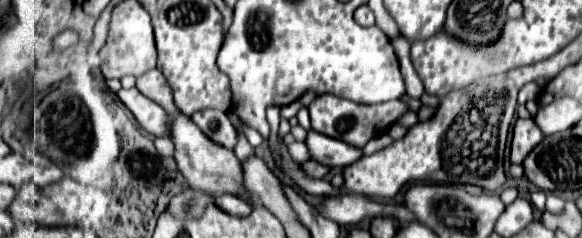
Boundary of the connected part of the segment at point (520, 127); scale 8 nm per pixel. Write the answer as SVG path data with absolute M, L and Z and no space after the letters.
M533 118L517 120L513 126L513 142L511 142L511 164L523 164L525 156L543 140L543 132L535 124Z

